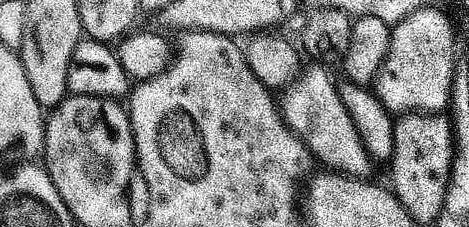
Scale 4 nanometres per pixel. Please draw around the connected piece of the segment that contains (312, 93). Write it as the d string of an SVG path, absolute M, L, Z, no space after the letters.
M325 66L311 68L289 87L286 104L283 102L280 107L283 119L302 138L311 156L326 166L323 168L339 175L349 175L352 179L369 180L372 160L356 125L352 125L352 117L348 117L339 84L334 84Z

